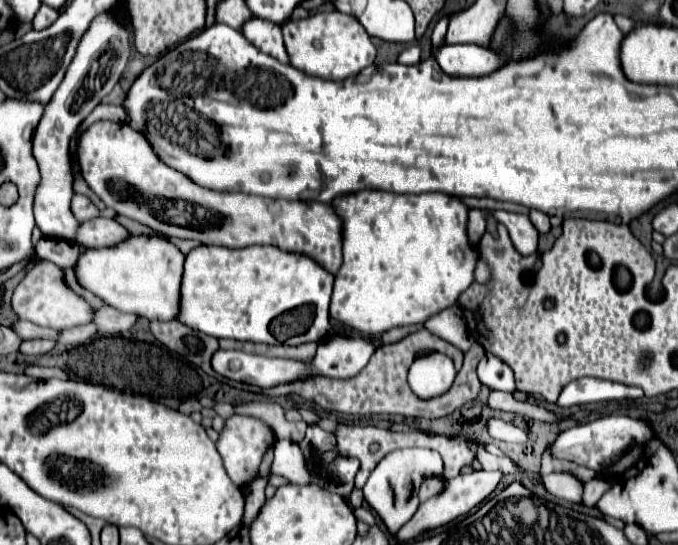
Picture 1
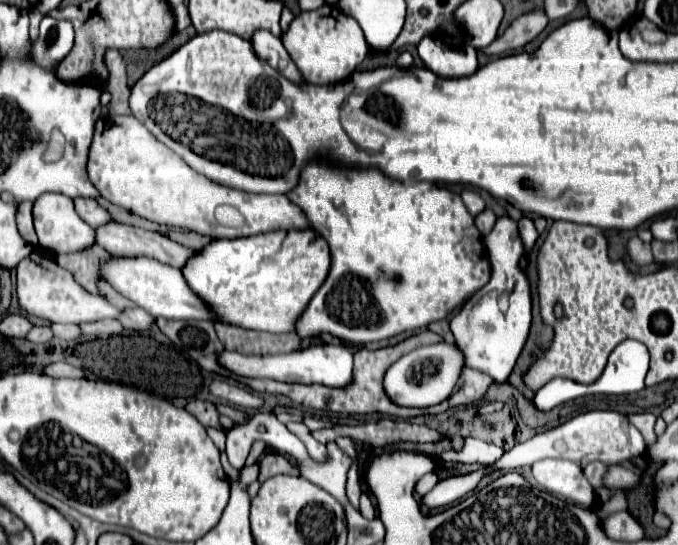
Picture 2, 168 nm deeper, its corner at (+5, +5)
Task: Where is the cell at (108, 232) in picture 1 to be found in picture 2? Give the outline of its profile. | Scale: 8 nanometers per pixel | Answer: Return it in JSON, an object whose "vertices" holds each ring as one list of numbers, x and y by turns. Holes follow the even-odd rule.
{"vertices":[[113,220,95,228,95,244,105,248,113,256,135,258,139,254,145,254,149,258,159,258,159,262,167,262,175,268,183,268,185,262,195,256,195,250,185,248,161,236,159,232,147,232]]}

